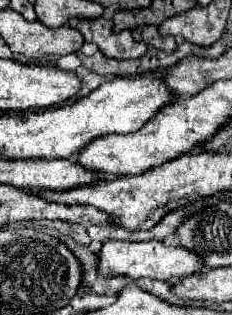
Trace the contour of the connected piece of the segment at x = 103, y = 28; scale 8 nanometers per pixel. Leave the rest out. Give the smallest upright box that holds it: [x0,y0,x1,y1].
[71,17,147,59]

